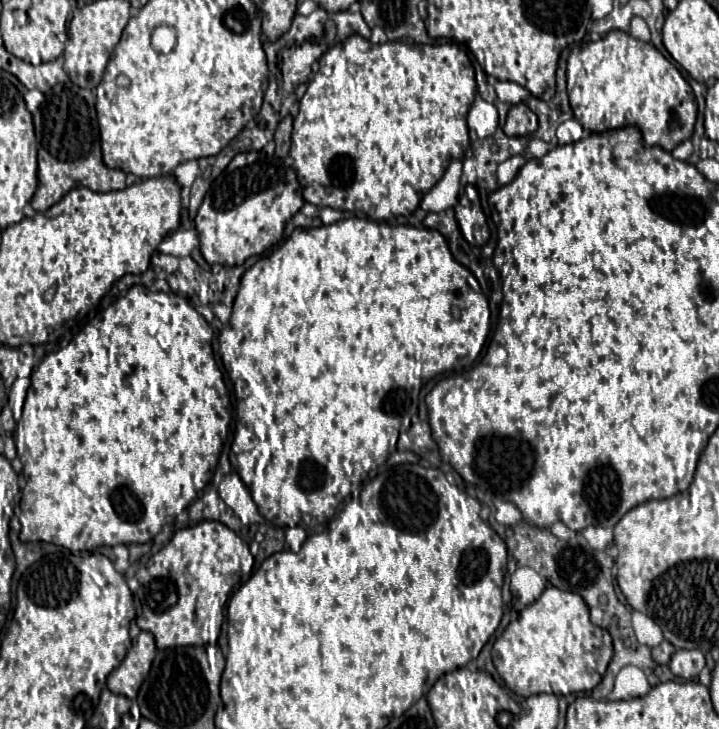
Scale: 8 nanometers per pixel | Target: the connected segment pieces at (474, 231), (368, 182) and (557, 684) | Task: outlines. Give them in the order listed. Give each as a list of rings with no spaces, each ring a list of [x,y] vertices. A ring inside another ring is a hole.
[[[466,186],[454,211],[462,236],[472,246],[481,248],[488,243],[490,230],[475,186]]]
[[[359,34],[349,36],[345,42],[335,44],[329,48],[319,60],[319,72],[307,84],[307,92],[301,98],[299,114],[293,120],[293,144],[291,144],[291,160],[297,172],[299,184],[303,188],[303,198],[315,206],[329,206],[341,212],[361,210],[371,220],[391,220],[395,216],[409,216],[417,210],[421,198],[441,180],[445,170],[453,160],[461,160],[465,150],[469,148],[469,134],[467,134],[467,112],[473,104],[477,94],[475,86],[475,70],[471,60],[463,48],[457,44],[443,44],[443,46],[423,46],[423,44],[405,44],[405,42],[385,42],[385,44],[371,44],[369,40],[361,38]]]
[[[547,586],[533,604],[521,610],[519,618],[511,622],[511,626],[507,626],[505,632],[493,644],[493,664],[499,676],[505,680],[509,690],[525,698],[541,692],[557,694],[557,696],[591,692],[603,680],[611,658],[613,658],[611,634],[605,628],[595,626],[591,622],[589,606],[585,604],[585,600],[579,594],[559,590],[553,586]]]

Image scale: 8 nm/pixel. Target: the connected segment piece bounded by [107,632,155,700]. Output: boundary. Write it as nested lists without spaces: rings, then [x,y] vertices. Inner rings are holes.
[[[141,632],[129,648],[125,660],[109,674],[107,686],[113,694],[136,698],[145,676],[151,670],[155,658],[155,638],[149,632]]]

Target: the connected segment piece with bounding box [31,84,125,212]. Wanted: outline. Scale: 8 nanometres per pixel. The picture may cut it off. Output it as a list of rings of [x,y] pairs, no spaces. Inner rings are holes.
[[[57,84],[45,94],[43,104],[33,114],[39,146],[39,186],[31,206],[37,212],[47,212],[77,184],[95,192],[125,188],[125,172],[111,170],[101,160],[101,140],[93,102],[95,94],[91,90],[75,84]]]

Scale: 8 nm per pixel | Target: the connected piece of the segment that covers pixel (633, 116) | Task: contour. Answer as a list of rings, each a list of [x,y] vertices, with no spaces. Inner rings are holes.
[[[611,30],[601,40],[585,42],[571,50],[567,60],[567,92],[573,114],[585,130],[605,132],[621,126],[637,126],[647,146],[659,146],[667,152],[691,138],[697,120],[697,102],[681,72],[651,42],[635,40],[623,30]]]

